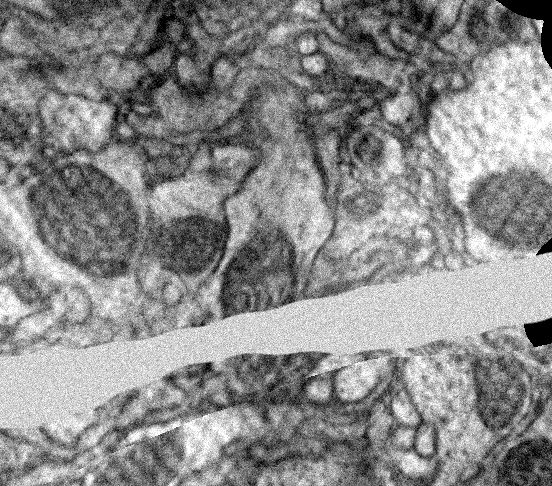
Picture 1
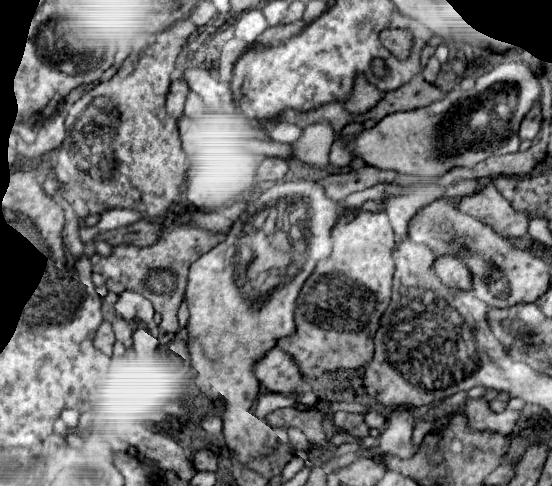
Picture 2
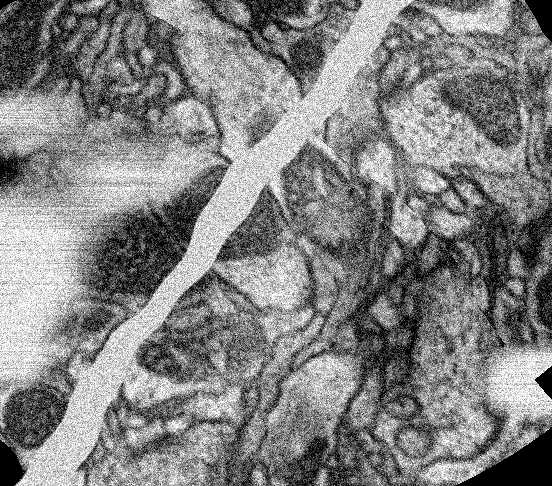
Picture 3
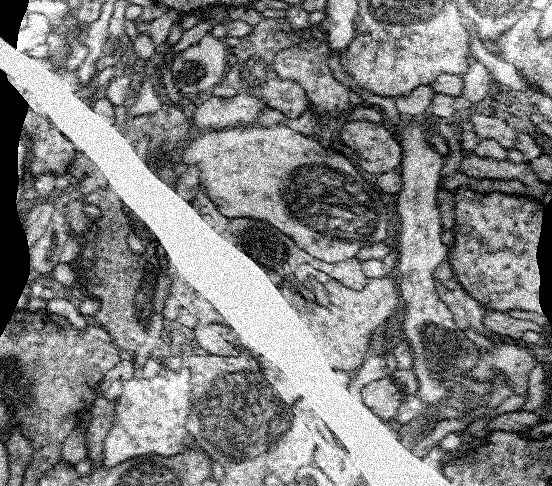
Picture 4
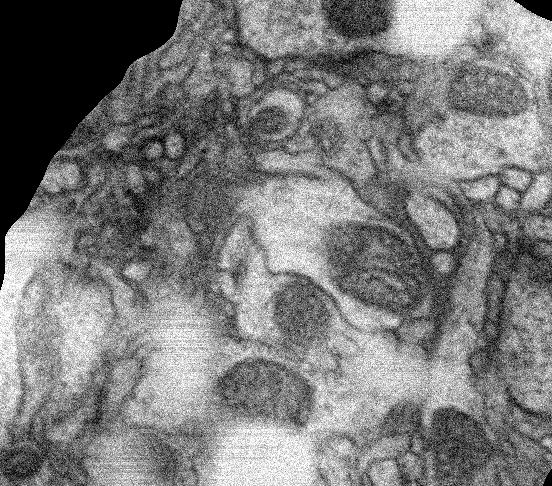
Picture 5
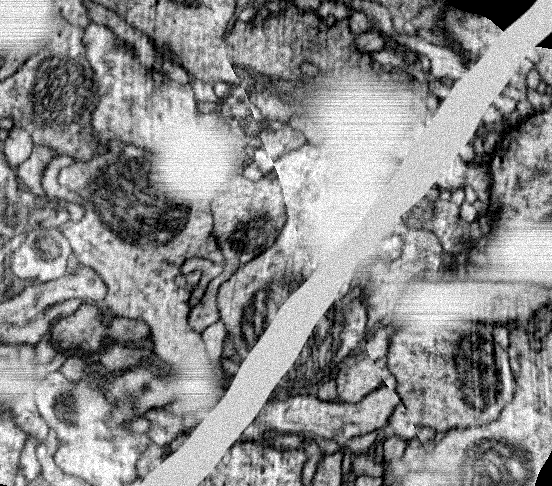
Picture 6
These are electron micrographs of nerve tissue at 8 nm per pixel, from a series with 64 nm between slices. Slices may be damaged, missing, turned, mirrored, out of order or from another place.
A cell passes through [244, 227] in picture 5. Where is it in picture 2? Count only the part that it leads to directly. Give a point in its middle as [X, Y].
[277, 371]

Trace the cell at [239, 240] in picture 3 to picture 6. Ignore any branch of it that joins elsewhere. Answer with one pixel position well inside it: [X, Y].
[251, 217]

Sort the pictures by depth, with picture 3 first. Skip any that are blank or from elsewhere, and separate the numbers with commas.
3, 2, 1, 5, 4, 6

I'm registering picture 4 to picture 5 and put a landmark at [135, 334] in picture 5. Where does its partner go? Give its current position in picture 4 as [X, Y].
[107, 369]

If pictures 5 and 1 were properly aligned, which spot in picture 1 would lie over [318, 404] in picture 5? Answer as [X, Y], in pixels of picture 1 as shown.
[110, 282]

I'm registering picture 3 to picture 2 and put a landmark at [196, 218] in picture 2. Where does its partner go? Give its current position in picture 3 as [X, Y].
[360, 133]

